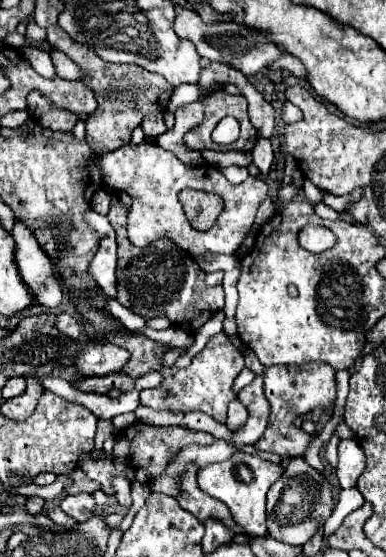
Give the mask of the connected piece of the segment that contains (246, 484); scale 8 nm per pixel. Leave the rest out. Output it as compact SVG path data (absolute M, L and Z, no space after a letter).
M237 451L233 453L231 459L223 463L213 463L203 467L197 479L199 479L199 489L203 493L223 501L229 507L239 527L243 527L249 535L267 535L266 495L269 487L277 481L277 477L281 477L281 473L283 473L281 465L265 461L257 455Z

